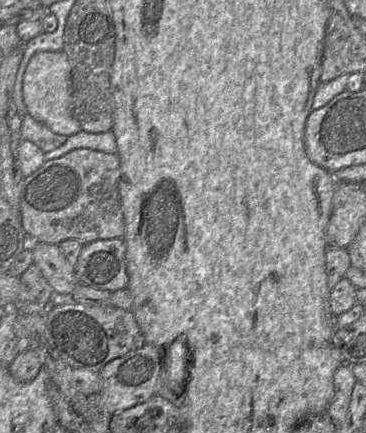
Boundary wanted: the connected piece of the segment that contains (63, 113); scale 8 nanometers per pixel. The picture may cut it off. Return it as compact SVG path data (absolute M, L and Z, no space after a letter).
M61 51L36 52L30 59L23 76L23 101L26 112L52 132L69 137L82 130L71 112L71 65Z

